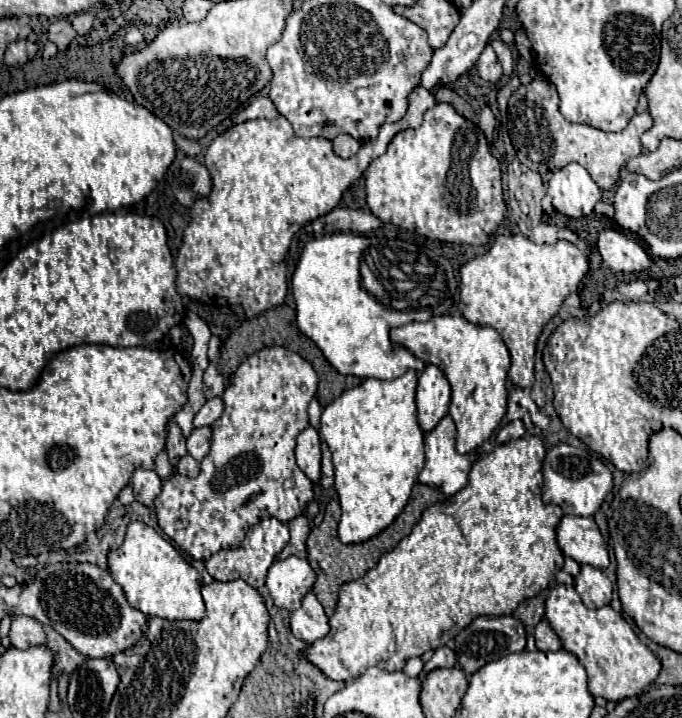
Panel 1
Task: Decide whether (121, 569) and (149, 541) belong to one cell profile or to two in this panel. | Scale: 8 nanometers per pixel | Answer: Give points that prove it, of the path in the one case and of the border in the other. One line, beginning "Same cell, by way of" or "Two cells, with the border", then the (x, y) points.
Same cell, by way of (139, 559)

